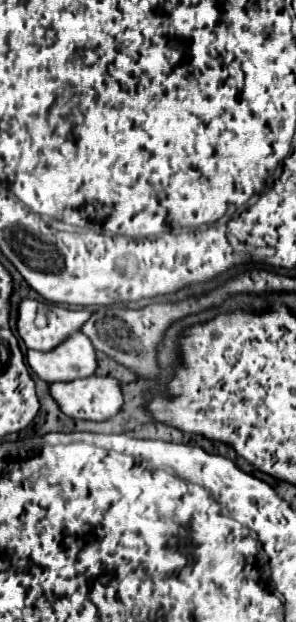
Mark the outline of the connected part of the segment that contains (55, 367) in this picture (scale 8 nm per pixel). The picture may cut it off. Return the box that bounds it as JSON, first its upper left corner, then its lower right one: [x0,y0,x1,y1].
[26,332,96,382]

